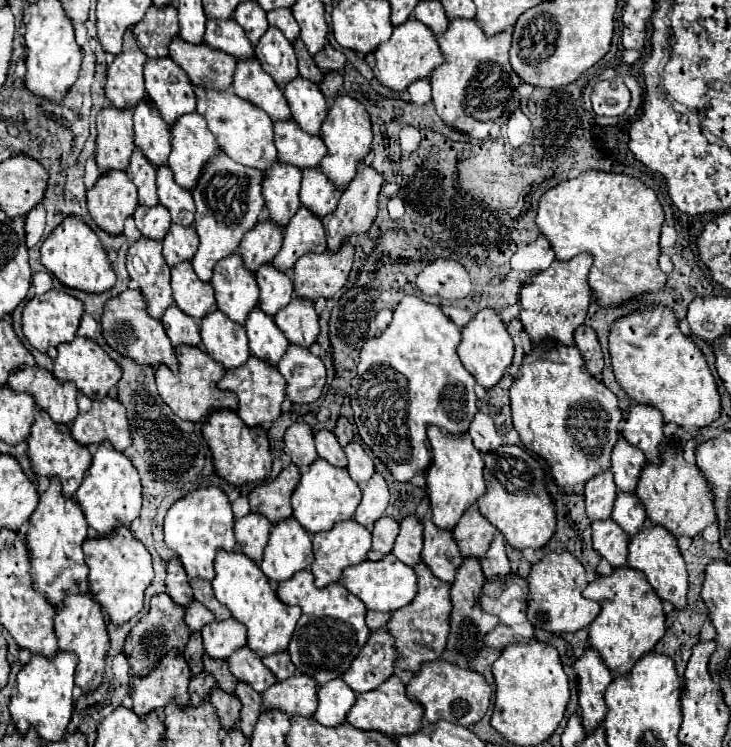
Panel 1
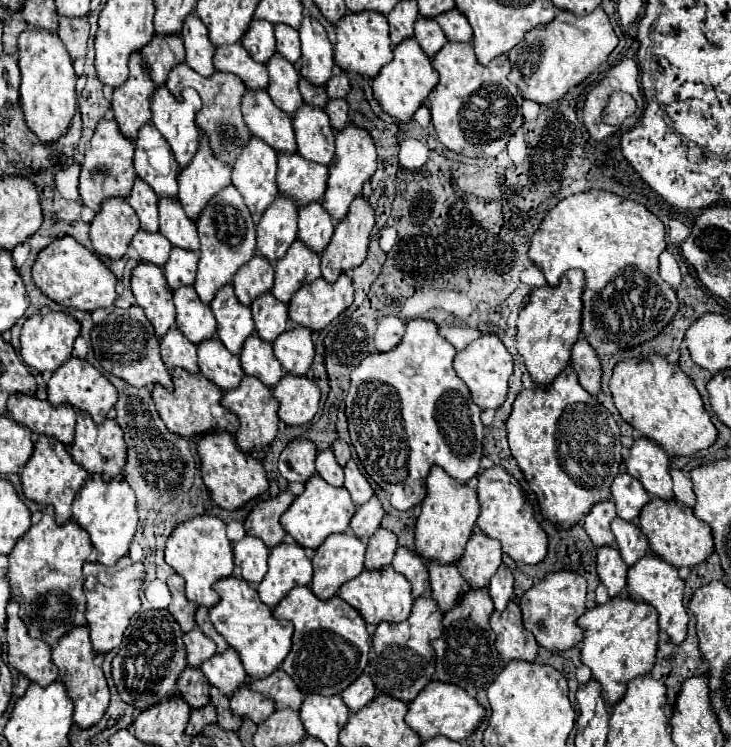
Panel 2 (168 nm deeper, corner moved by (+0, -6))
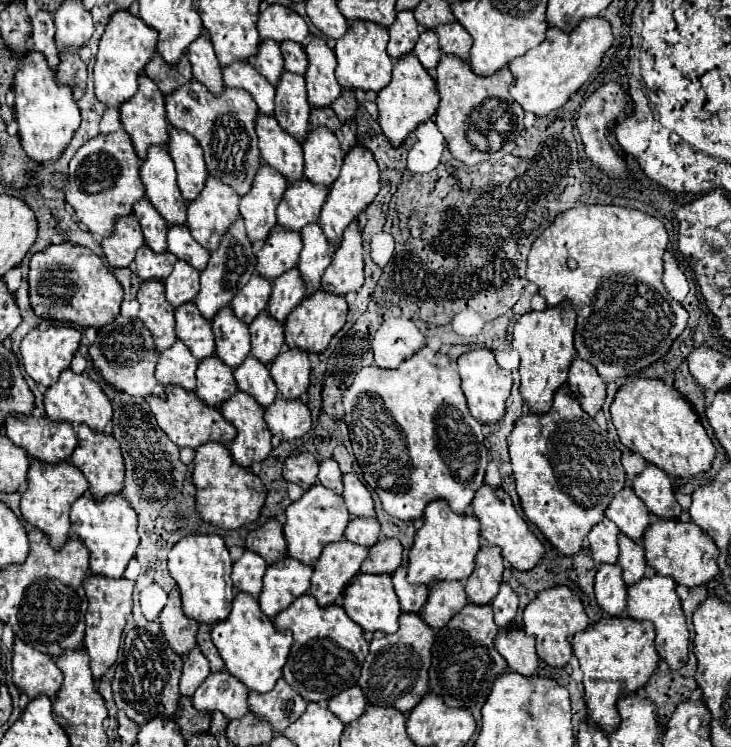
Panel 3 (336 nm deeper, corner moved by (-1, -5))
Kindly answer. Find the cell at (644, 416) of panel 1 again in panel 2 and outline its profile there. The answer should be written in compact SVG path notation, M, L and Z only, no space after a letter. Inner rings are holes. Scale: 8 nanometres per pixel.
M637 439L629 451L629 459L625 461L627 473L637 477L637 481L645 487L649 495L671 501L671 475L669 475L669 457L649 439Z

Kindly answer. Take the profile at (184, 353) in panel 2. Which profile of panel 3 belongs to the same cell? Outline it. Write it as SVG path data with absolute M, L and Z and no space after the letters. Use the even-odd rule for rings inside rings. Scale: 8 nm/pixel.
M176 340L168 350L160 352L156 366L156 378L160 384L178 384L186 390L196 388L196 366L198 360L190 354L188 346L182 340Z

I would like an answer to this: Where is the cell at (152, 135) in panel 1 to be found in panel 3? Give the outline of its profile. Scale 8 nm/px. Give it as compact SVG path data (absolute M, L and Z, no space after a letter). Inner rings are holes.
M150 146L148 156L142 160L140 176L146 186L146 198L154 204L164 220L172 224L186 222L186 202L176 184L174 162L166 146Z

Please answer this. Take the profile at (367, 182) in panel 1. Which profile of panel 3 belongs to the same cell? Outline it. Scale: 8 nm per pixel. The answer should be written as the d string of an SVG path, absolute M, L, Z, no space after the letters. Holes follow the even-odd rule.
M354 220L346 230L332 254L332 262L322 276L322 290L344 296L346 292L358 290L364 284L364 246L362 230Z

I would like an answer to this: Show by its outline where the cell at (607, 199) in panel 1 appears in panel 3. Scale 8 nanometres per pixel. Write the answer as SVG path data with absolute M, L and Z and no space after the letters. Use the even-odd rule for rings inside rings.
M580 204L560 212L532 244L526 278L540 288L538 292L546 298L548 306L556 306L564 298L572 300L572 306L578 314L574 336L576 352L582 360L590 362L606 382L612 382L620 376L638 374L642 368L660 360L686 328L686 308L668 296L668 290L662 284L662 256L666 246L668 232L658 218L636 208L614 204Z

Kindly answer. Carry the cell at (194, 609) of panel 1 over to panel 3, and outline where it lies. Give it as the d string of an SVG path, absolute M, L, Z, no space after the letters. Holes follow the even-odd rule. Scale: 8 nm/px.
M194 646L186 656L184 656L184 670L180 678L180 692L184 696L192 696L198 684L204 682L204 678L210 674L210 662L202 654L200 646Z

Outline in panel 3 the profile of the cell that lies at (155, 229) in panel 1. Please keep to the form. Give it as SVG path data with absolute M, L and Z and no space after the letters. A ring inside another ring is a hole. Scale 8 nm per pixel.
M140 246L136 252L136 272L142 280L158 278L164 280L170 276L170 270L174 268L174 262L178 258L172 252L154 252L148 246Z

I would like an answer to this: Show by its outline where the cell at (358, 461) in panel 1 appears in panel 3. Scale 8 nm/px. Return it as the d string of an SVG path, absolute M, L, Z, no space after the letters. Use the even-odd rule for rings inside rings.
M354 472L344 474L344 492L342 492L348 512L352 516L374 516L374 500L370 490L358 480Z

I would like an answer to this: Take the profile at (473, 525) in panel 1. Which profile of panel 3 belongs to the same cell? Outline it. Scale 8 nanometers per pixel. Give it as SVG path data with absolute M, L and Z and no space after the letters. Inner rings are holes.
M482 546L474 560L474 572L468 576L464 588L468 600L474 604L488 604L498 594L498 584L502 580L502 556L498 546Z

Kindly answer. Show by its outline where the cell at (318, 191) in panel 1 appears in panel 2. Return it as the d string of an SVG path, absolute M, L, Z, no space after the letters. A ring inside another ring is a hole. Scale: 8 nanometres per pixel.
M309 203L305 207L299 209L299 231L297 231L297 239L313 249L313 253L321 255L325 251L325 247L331 241L333 235L333 219L329 217L329 213L321 207L321 203Z

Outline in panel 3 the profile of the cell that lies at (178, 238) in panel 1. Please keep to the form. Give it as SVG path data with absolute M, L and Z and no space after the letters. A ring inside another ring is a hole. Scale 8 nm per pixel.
M178 260L174 264L172 274L164 280L164 288L166 288L166 298L172 302L174 308L180 306L182 302L190 302L198 294L200 272L188 262Z

